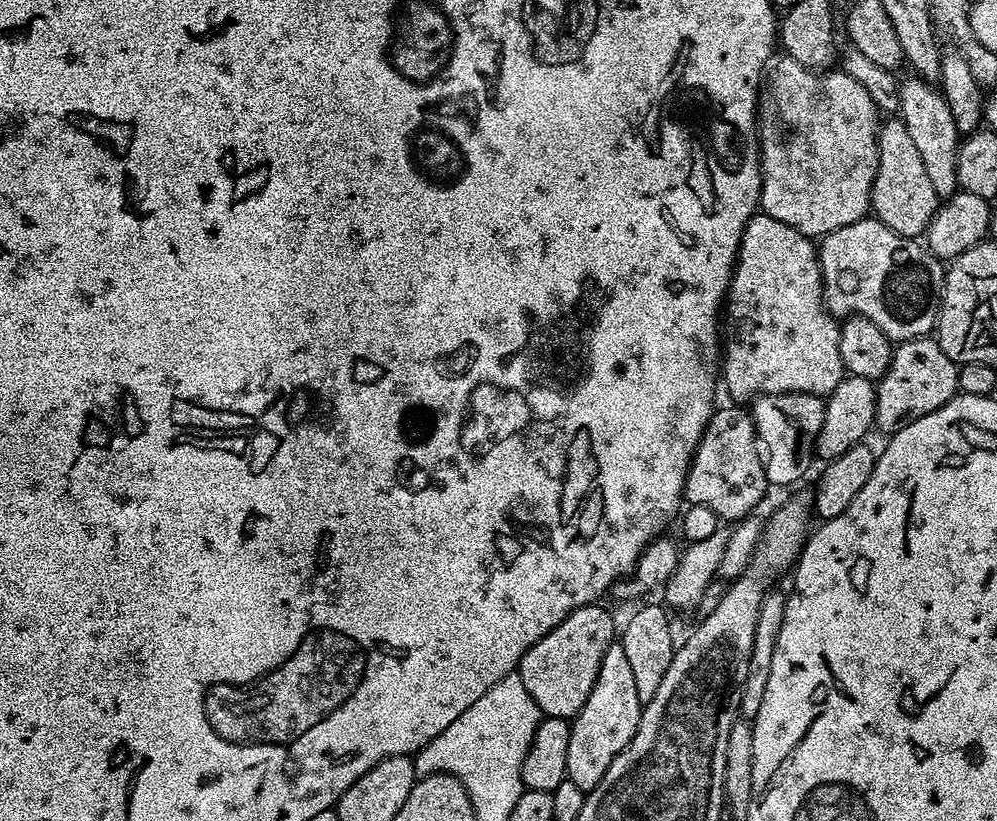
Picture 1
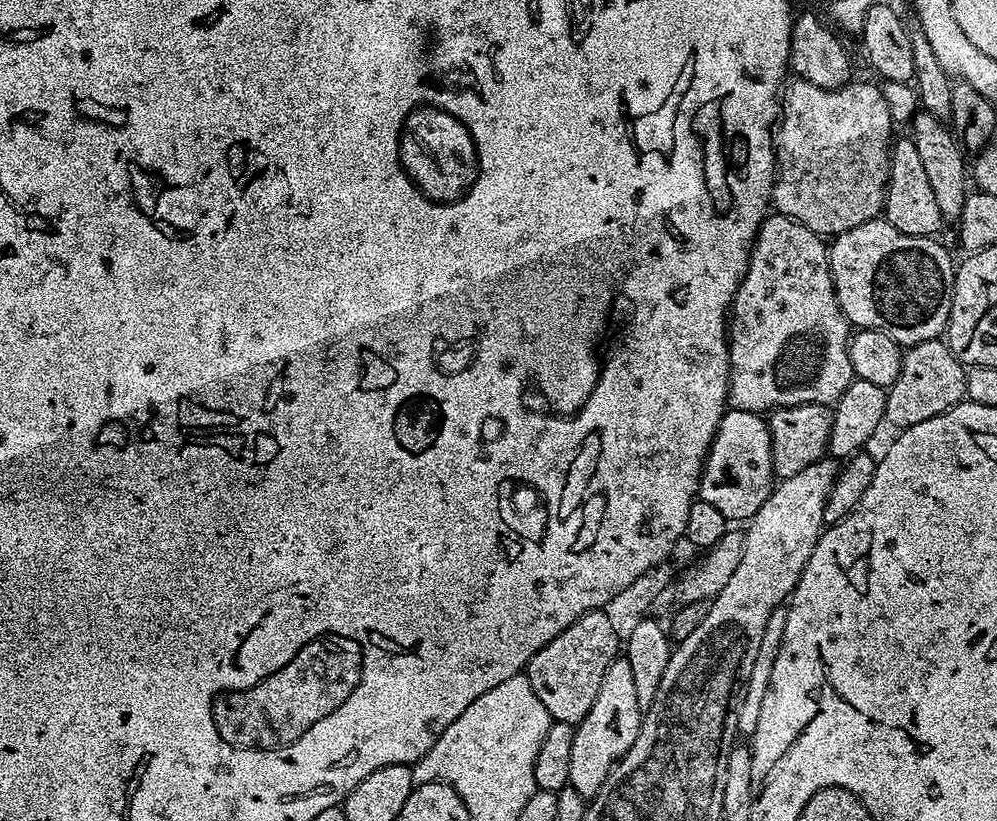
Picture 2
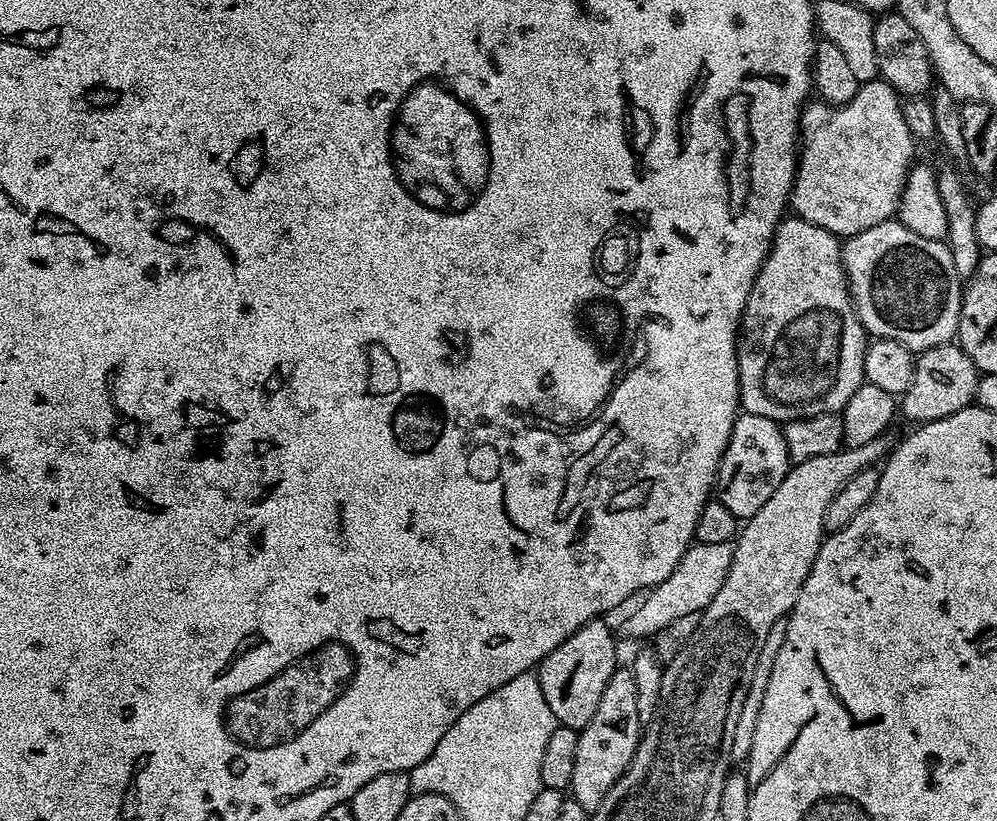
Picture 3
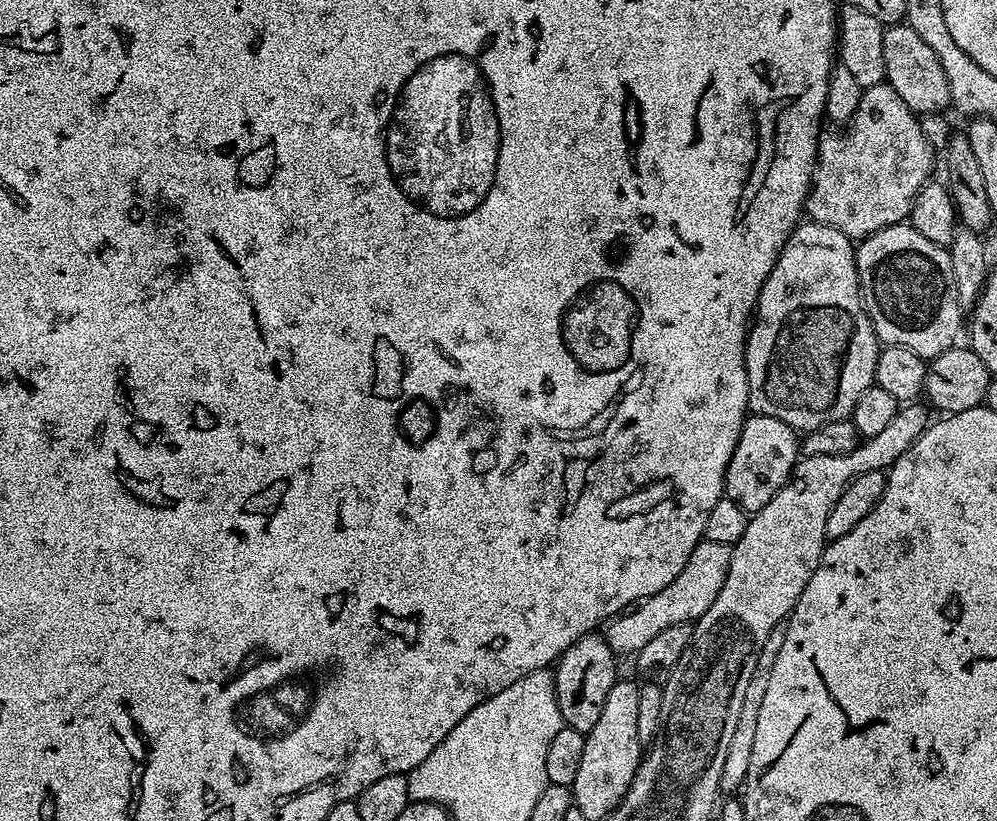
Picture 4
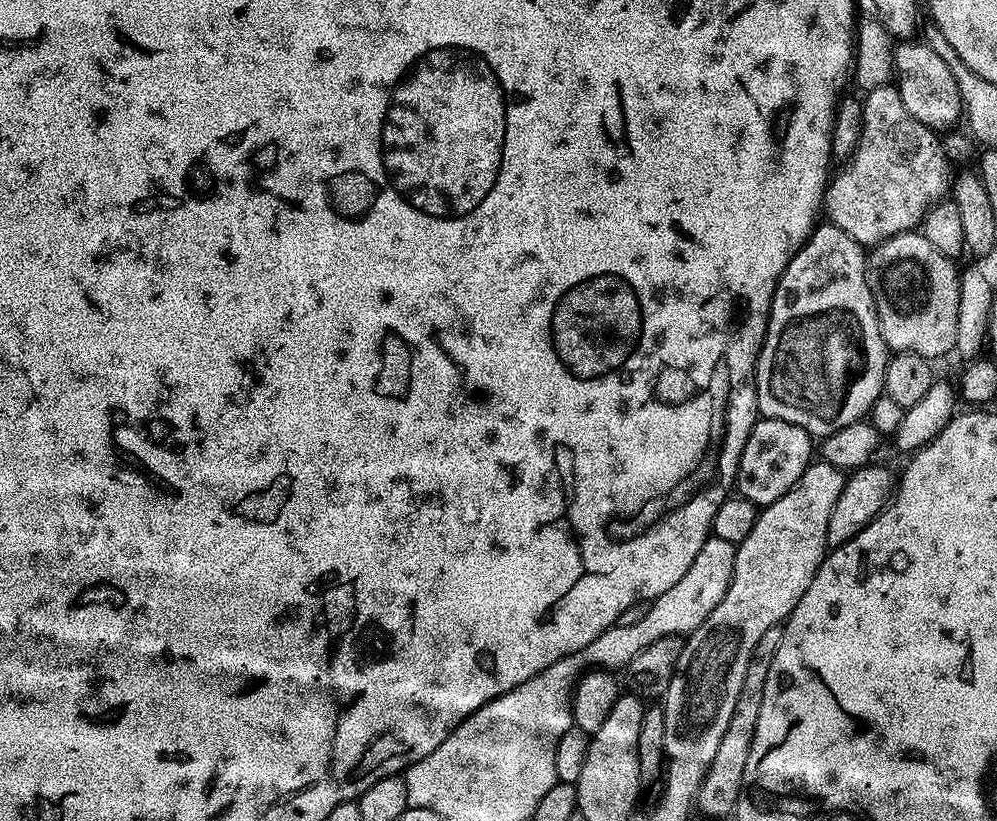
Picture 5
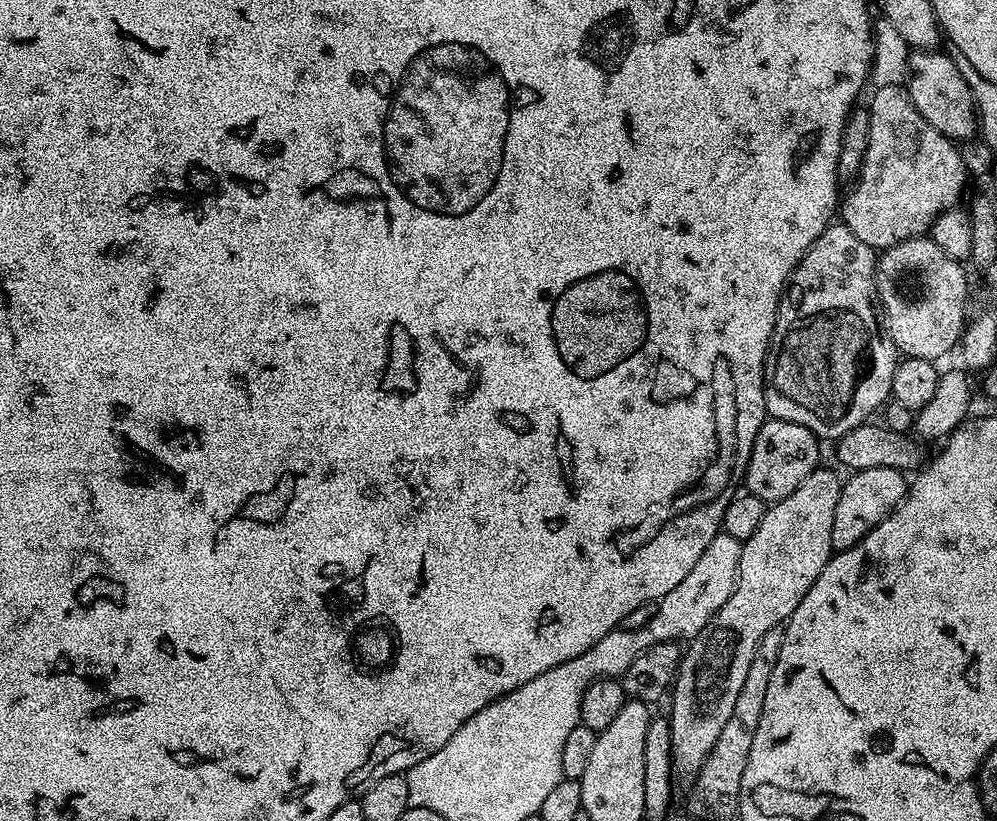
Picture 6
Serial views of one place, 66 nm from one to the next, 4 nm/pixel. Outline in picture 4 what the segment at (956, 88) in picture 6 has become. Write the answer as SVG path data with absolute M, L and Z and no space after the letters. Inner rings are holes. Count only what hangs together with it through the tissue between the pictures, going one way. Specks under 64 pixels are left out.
M907 22L885 27L882 38L882 53L885 58L884 79L894 90L898 90L898 98L906 102L910 111L917 114L943 113L951 105L950 86L946 82L946 74L942 70L942 62L938 62L938 54L914 34Z

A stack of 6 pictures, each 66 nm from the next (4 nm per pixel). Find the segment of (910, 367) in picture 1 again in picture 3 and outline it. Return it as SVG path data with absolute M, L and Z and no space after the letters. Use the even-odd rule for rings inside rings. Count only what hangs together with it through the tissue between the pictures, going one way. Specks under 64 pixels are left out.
M949 342L928 348L916 356L914 378L910 378L910 386L899 397L899 411L906 419L916 420L912 422L917 425L929 424L950 414L958 414L958 410L969 407L975 401L980 378L981 373L971 358L961 350L959 343Z

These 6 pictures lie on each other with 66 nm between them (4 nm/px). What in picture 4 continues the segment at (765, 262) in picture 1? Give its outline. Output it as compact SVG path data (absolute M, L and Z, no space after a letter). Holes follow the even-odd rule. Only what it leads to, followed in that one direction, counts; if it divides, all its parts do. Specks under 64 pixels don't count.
M797 224L758 294L748 340L744 343L749 409L778 418L804 434L830 422L849 419L854 406L858 406L858 398L873 387L881 347L860 297L853 237L834 230L834 226Z

